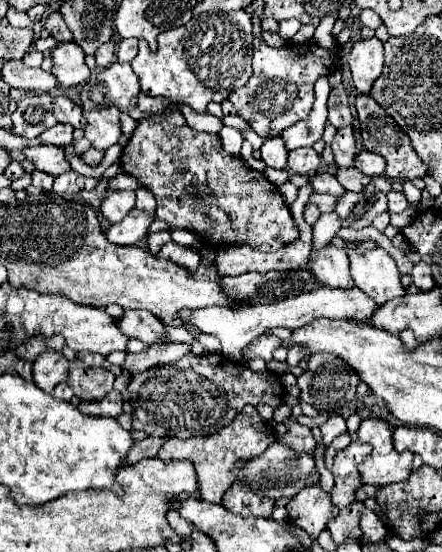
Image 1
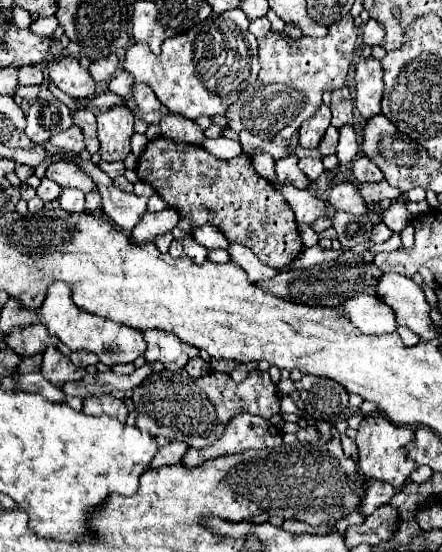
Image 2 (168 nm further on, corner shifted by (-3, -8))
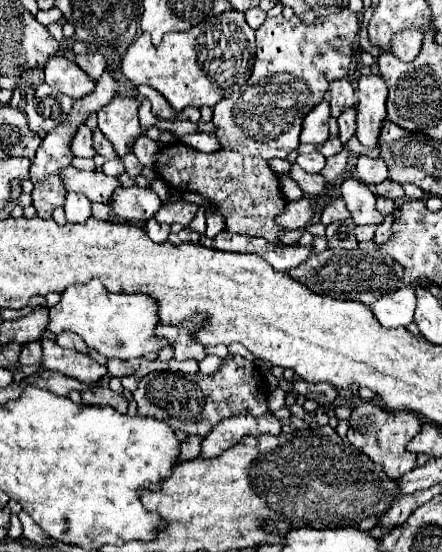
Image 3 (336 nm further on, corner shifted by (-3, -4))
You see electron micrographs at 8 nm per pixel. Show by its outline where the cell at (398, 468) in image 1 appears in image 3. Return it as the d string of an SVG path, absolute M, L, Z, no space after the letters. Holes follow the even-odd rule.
M364 402L352 410L348 442L366 454L370 460L384 468L384 474L392 480L398 480L416 466L416 454L406 450L406 444L420 432L420 418L410 412L388 412L382 410L376 402Z

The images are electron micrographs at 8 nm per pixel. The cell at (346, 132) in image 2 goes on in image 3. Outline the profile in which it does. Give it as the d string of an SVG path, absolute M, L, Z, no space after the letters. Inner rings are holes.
M350 108L348 112L342 112L338 118L338 126L340 126L340 140L342 144L346 144L356 132L356 110Z

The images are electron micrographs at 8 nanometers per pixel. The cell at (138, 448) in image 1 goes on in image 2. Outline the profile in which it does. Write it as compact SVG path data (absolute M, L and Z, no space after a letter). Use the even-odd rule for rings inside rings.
M172 442L172 444L164 446L164 448L160 448L158 454L156 454L156 458L152 460L152 468L162 468L162 466L180 464L182 458L186 456L188 448L190 448L190 446L184 444L184 442Z

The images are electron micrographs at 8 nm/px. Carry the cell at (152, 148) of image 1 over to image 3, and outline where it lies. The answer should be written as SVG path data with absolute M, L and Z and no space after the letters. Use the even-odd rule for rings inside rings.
M176 142L162 146L156 152L154 174L158 174L162 180L170 180L168 184L174 184L176 190L200 194L210 208L224 216L226 232L260 236L272 244L282 244L278 234L286 230L276 224L276 218L284 212L286 200L280 190L280 178L270 170L264 158L242 156L232 150L204 154L182 142Z

